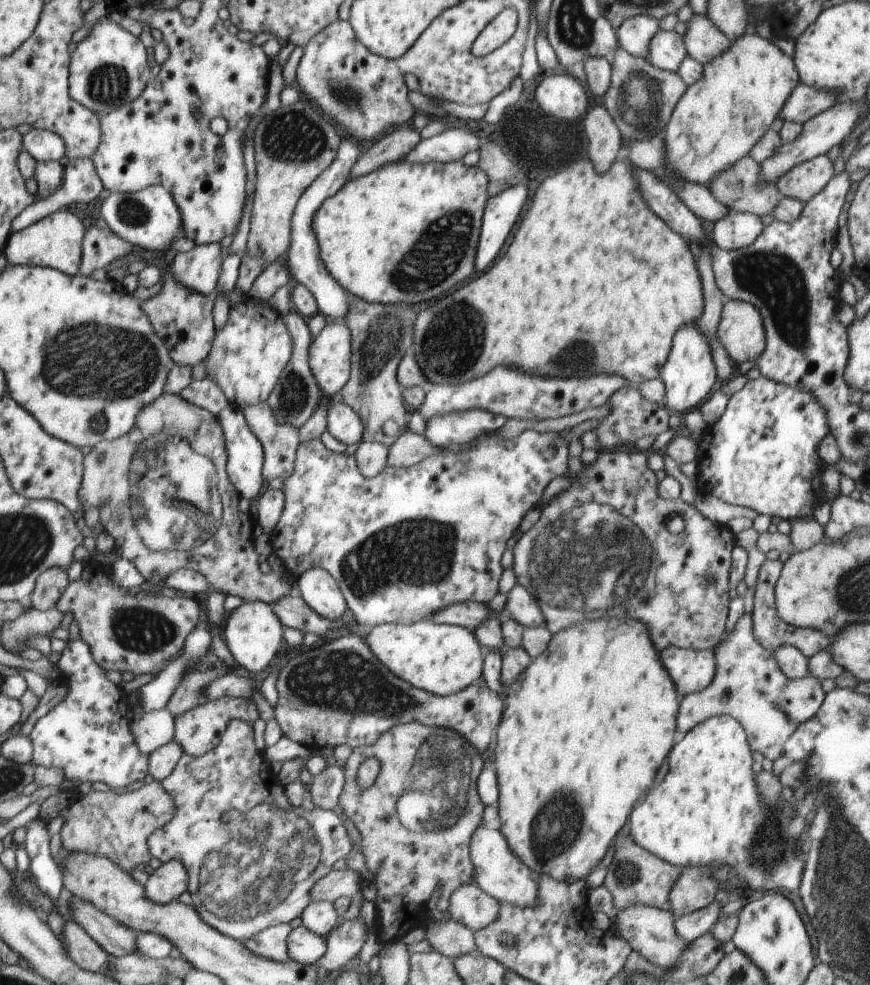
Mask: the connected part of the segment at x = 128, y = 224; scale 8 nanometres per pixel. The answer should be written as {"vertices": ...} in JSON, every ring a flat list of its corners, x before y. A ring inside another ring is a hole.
{"vertices":[[150,185,136,193,110,193,100,206,100,212,115,235,150,252,168,252,172,242,184,234,182,211,171,191,162,185]]}

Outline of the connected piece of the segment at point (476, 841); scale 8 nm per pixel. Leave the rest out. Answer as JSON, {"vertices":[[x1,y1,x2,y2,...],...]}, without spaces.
{"vertices":[[484,822,472,834,470,842,470,858,474,864,474,883,489,896,496,898,500,903,517,904,529,907,537,903,537,878,539,874,531,871,508,847,504,836,498,828]]}

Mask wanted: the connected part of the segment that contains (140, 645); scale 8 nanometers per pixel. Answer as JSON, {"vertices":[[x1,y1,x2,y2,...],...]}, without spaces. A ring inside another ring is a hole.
{"vertices":[[90,560,84,565,82,576,75,582,69,582,62,594,56,609,62,613,69,612,78,623,82,641,86,642,94,660,104,671,113,670,119,673,131,672,134,676,157,674,166,666,166,662,178,655,187,639,195,631,200,622,201,604,193,596,178,593,176,597,160,596,132,596,128,589,118,586,109,571,102,565]]}

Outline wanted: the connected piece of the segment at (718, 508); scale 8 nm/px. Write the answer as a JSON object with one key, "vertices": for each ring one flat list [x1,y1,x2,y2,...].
{"vertices":[[699,490,695,506,696,510,700,511,707,519,721,525,727,525,732,518,745,517,754,520,759,515,752,508,731,505,712,494,704,495]]}

